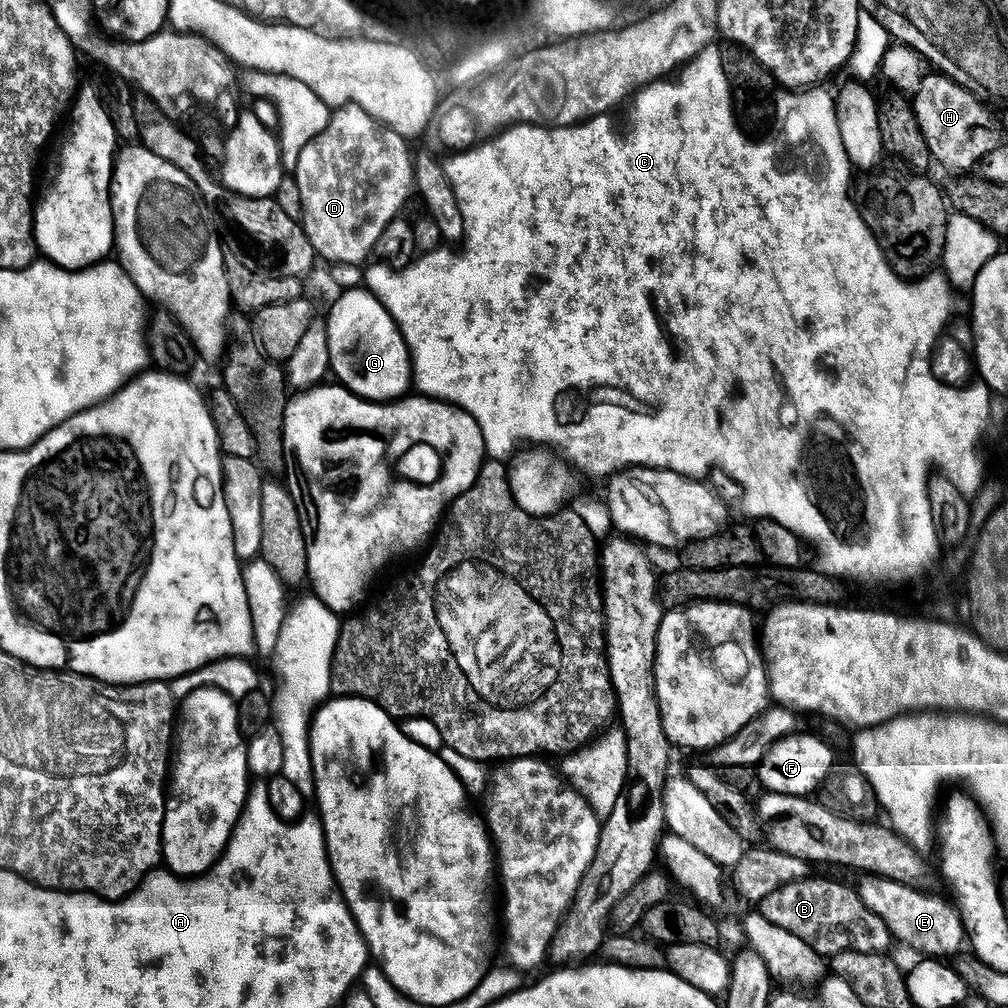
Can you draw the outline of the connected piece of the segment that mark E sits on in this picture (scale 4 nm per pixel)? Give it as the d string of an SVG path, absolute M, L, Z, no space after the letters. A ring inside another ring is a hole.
M865 875L858 886L858 893L866 908L888 924L893 941L909 944L924 952L928 958L953 957L966 944L966 929L960 913L955 907L948 907L942 901L927 896L924 890L907 888L905 884L895 884L893 880L882 880Z

